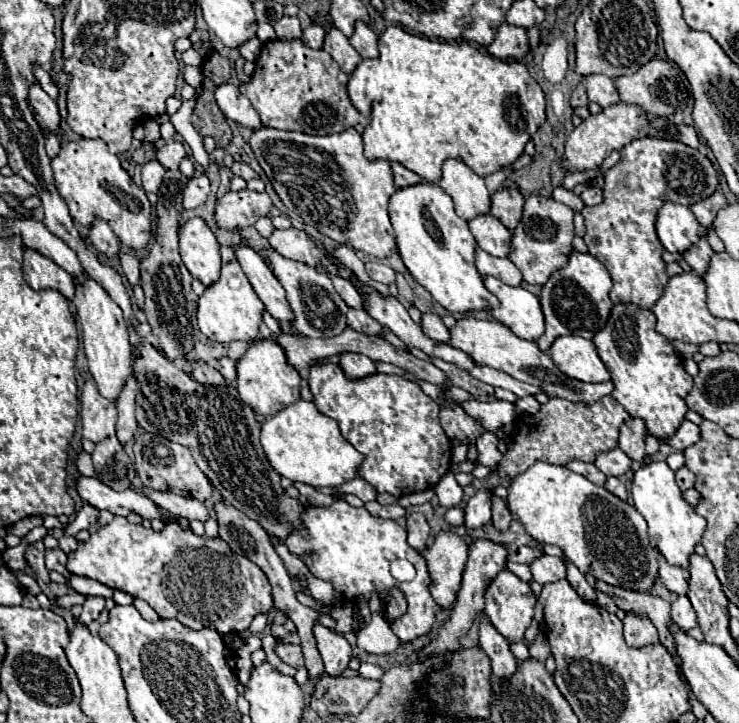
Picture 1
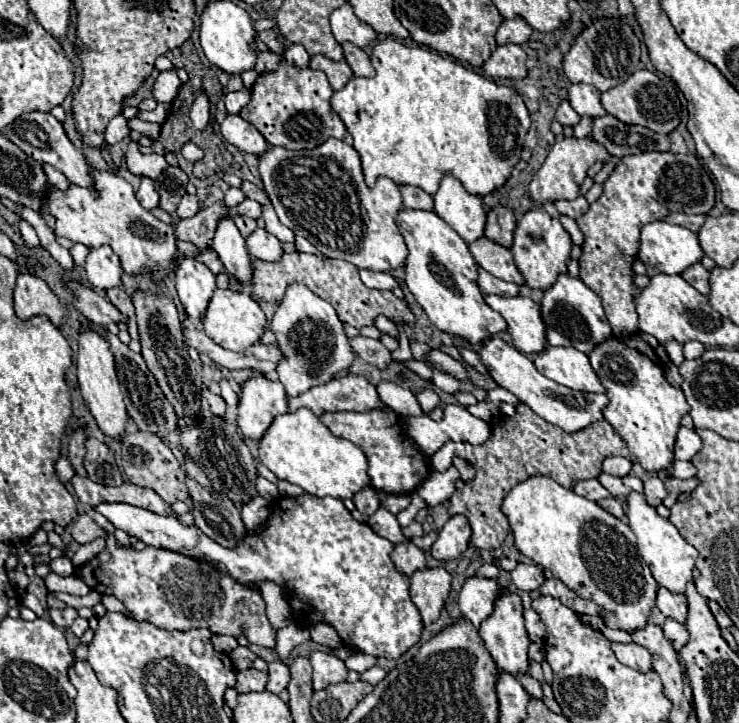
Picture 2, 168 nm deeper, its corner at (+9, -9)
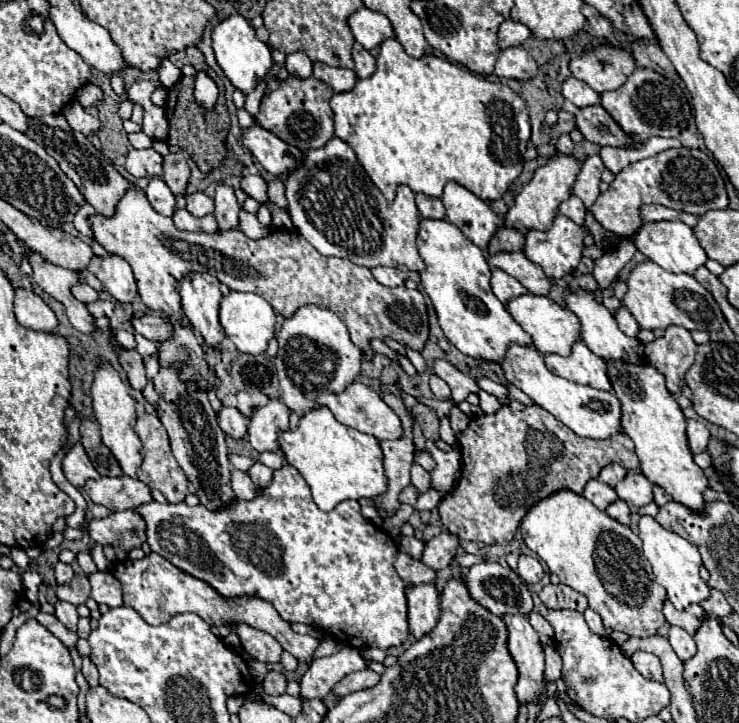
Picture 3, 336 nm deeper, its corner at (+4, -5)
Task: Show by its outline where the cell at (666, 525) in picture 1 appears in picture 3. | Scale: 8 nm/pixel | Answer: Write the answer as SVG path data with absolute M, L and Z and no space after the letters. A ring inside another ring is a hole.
M641 516L639 538L643 540L643 554L653 566L653 574L657 582L667 590L667 598L677 610L683 610L689 604L699 604L709 598L709 586L699 576L701 556L697 546L689 544L685 538L677 536L675 532L661 528L651 516Z

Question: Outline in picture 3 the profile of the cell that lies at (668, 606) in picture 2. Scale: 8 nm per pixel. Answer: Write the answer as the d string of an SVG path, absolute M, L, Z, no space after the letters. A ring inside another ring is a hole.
M665 602L663 614L665 614L665 618L667 618L667 622L669 622L671 626L683 628L683 630L689 632L691 636L699 630L699 626L703 624L703 620L705 620L705 616L707 616L705 610L703 610L699 604L691 604L685 612L677 612L677 610L673 608L673 604L669 604L669 602Z

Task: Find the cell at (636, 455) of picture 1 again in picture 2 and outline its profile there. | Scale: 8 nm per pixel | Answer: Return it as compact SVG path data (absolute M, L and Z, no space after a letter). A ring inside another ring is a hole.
M608 456L604 460L602 470L608 474L614 474L614 476L628 476L632 470L632 462L628 458L622 458L622 456Z

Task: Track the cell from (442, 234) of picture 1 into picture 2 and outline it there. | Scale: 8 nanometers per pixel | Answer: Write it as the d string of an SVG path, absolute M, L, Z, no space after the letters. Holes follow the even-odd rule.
M400 210L396 226L408 246L404 282L436 328L462 336L472 344L504 330L504 318L484 302L476 286L478 266L468 244L436 212Z

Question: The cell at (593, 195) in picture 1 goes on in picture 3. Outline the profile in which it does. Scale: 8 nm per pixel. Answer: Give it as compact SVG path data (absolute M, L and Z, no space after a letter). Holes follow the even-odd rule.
M577 196L567 198L561 206L559 206L559 214L571 218L575 224L583 224L583 216L585 216L585 206Z

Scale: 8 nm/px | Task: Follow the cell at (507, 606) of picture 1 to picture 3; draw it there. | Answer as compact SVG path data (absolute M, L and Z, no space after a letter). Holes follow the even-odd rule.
M503 616L509 630L509 652L519 668L519 680L515 686L517 700L523 704L539 702L539 694L547 688L545 682L545 654L539 642L539 634L531 628L525 616Z

